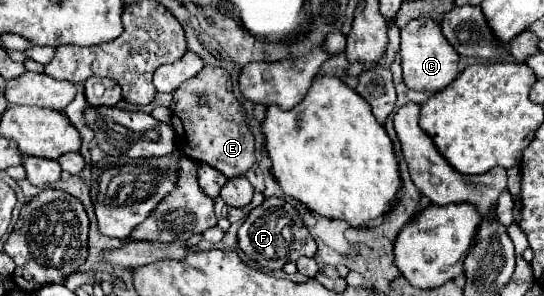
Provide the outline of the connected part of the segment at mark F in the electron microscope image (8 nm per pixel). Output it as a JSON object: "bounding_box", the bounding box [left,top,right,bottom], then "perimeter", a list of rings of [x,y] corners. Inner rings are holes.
{"bounding_box":[237,197,317,271],"perimeter":[[[273,197],[273,199],[275,203],[271,203],[271,199],[265,199],[259,207],[255,207],[247,215],[245,223],[239,227],[239,233],[237,233],[239,247],[247,253],[249,259],[253,259],[259,267],[267,271],[283,269],[285,263],[293,263],[299,257],[315,257],[317,253],[317,243],[309,235],[295,207],[285,199],[279,199],[279,197]]]}

